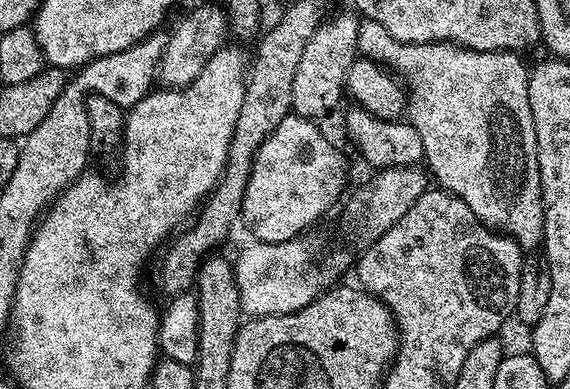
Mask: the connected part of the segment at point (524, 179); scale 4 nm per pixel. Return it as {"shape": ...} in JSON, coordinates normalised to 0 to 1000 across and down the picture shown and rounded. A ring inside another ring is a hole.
{"shape":[[[642,49],[632,51],[630,59],[630,136],[704,201],[705,216],[711,221],[711,301],[732,337],[732,347],[739,347],[742,414],[761,473],[811,512],[816,532],[823,532],[823,542],[830,542],[830,553],[842,558],[860,589],[896,609],[911,627],[912,640],[932,645],[930,640],[937,630],[940,638],[953,617],[953,504],[949,501],[949,440],[942,419],[942,337],[935,326],[935,296],[928,285],[928,213],[925,211],[928,177],[926,170],[918,170],[918,157],[911,149],[916,144],[893,126],[830,131],[818,126],[814,116],[796,116],[791,105],[754,105],[753,111],[707,116],[696,100],[689,100],[689,90],[682,90],[682,80],[675,80],[675,69]]]}

